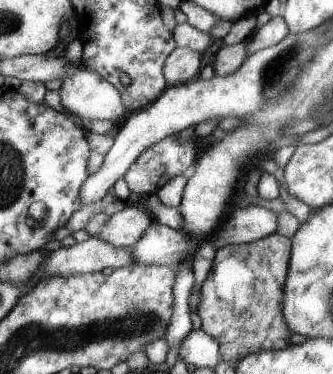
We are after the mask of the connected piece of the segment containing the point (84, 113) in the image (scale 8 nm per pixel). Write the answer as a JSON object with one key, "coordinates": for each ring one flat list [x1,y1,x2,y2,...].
{"coordinates":[[78,69,74,75,64,79,59,92,63,107,82,120,108,121,109,119,120,119,124,115,124,111,126,111,124,109,125,102,122,101,121,90,94,70]]}

